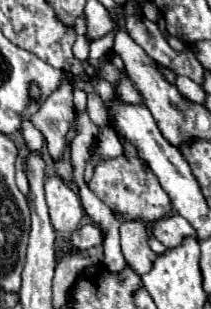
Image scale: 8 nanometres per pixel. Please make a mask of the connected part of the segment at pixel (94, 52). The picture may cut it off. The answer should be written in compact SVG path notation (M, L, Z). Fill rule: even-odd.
M112 30L108 36L104 36L104 38L98 38L98 40L94 40L92 44L90 44L90 64L92 66L98 66L98 58L102 56L102 54L108 54L108 52L112 52L112 36L114 36L114 32L116 30Z

